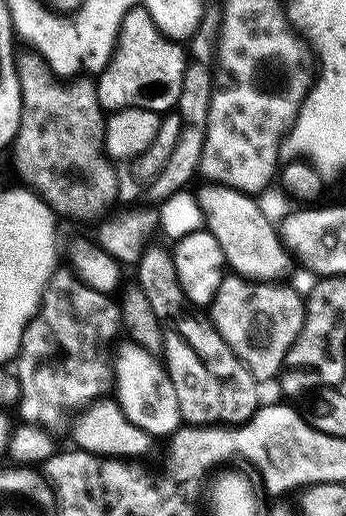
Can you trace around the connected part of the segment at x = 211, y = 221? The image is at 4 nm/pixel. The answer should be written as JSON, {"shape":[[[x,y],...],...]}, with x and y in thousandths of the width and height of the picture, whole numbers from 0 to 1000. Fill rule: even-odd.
{"shape":[[[590,353],[587,364],[561,372],[564,399],[581,411],[592,446],[627,459],[639,490],[650,490],[656,517],[705,541],[731,541],[743,548],[789,548],[827,543],[841,525],[847,496],[818,477],[798,434],[749,403],[746,384],[717,372],[671,362],[645,362],[636,355]]]}

